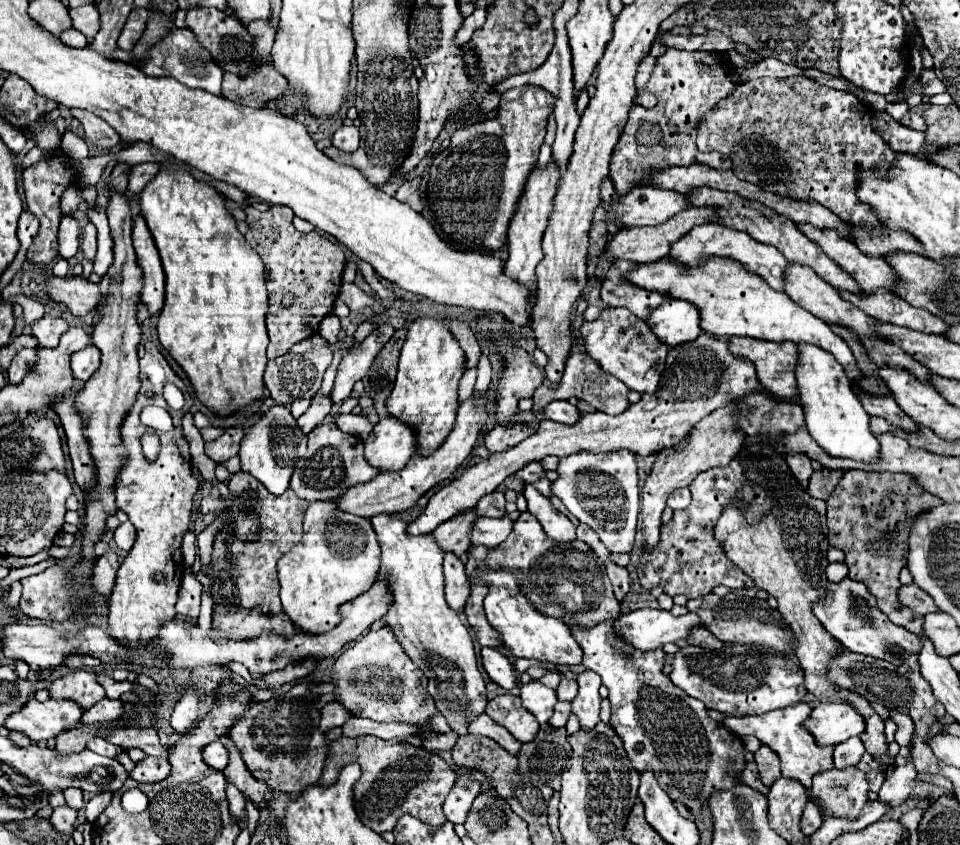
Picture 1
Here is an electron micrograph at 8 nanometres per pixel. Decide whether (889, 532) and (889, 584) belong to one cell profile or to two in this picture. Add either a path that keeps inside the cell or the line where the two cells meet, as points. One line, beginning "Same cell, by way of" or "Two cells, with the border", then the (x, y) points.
Same cell, by way of (876, 558)

